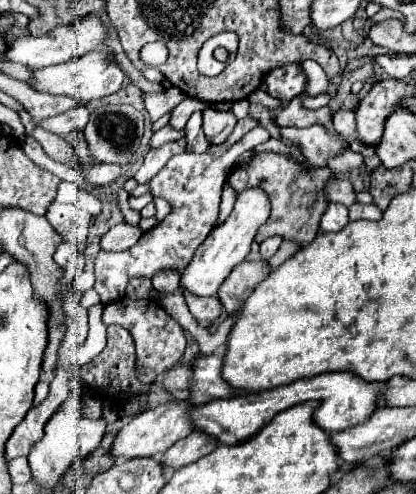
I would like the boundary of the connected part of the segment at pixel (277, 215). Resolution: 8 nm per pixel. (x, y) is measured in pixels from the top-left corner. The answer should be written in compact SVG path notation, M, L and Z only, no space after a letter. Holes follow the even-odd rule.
M264 151L264 153L258 153L256 157L252 157L252 161L248 163L246 169L232 171L232 175L228 177L228 183L236 191L242 191L242 187L262 187L270 195L272 213L270 213L268 221L256 233L258 243L262 243L266 237L282 235L284 239L292 239L302 245L308 245L318 233L320 215L328 203L322 193L322 185L330 177L332 177L332 173L328 167L318 169L312 165L300 165L284 155ZM314 205L316 205L316 215L314 215Z

